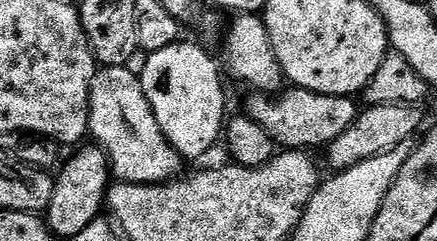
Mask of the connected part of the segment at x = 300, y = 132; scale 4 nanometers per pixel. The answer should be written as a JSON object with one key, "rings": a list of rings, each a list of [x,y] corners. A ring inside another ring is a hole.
{"rings":[[[287,86],[281,93],[247,94],[245,114],[252,121],[264,125],[268,137],[272,137],[279,148],[287,151],[313,152],[313,147],[329,148],[336,137],[348,133],[360,114],[360,107],[348,95],[325,95],[303,87]]]}

